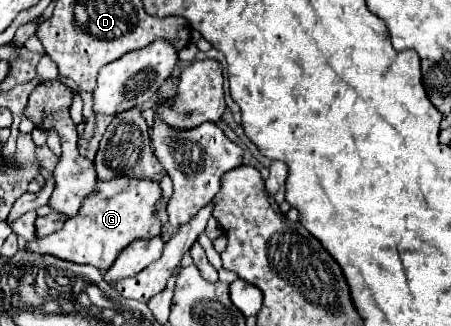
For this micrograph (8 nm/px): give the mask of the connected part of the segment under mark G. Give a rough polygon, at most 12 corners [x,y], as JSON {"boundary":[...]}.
{"boundary":[[99,181],[61,231],[29,251],[109,269],[161,235],[161,185]]}

